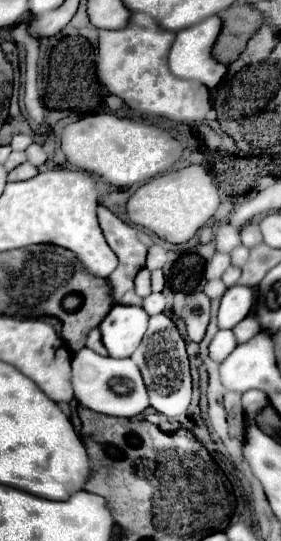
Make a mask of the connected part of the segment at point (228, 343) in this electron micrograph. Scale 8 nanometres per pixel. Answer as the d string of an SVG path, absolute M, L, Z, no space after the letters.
M220 330L214 340L210 342L210 358L216 362L222 362L234 348L236 348L236 338L232 330Z

